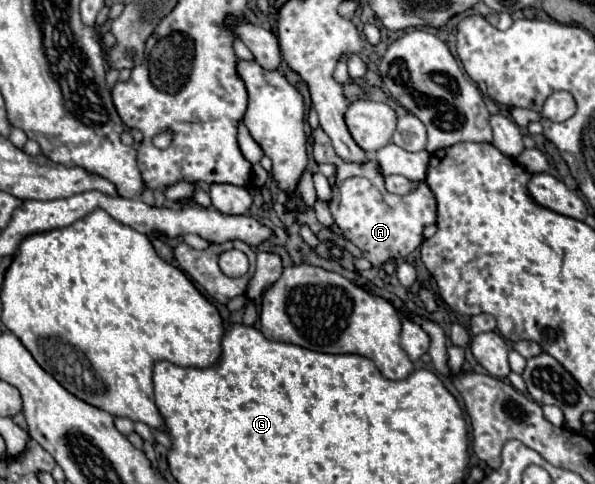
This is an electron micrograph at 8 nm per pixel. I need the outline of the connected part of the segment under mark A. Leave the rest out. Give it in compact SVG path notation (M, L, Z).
M352 177L340 185L338 207L336 199L328 207L344 237L352 241L374 267L382 267L386 261L392 259L406 259L422 245L424 227L436 221L436 199L426 183L418 183L414 191L402 197L386 197L384 191L376 189L374 181Z

